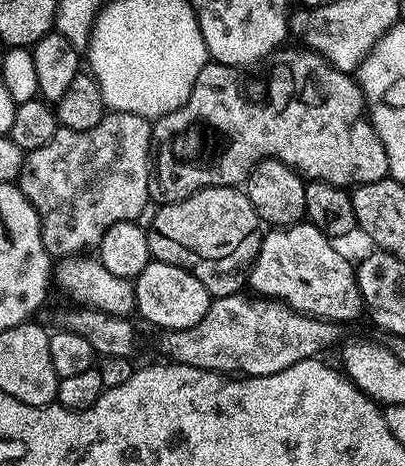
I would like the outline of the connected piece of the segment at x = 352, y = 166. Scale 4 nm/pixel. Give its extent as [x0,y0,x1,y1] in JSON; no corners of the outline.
[153,47,388,202]

